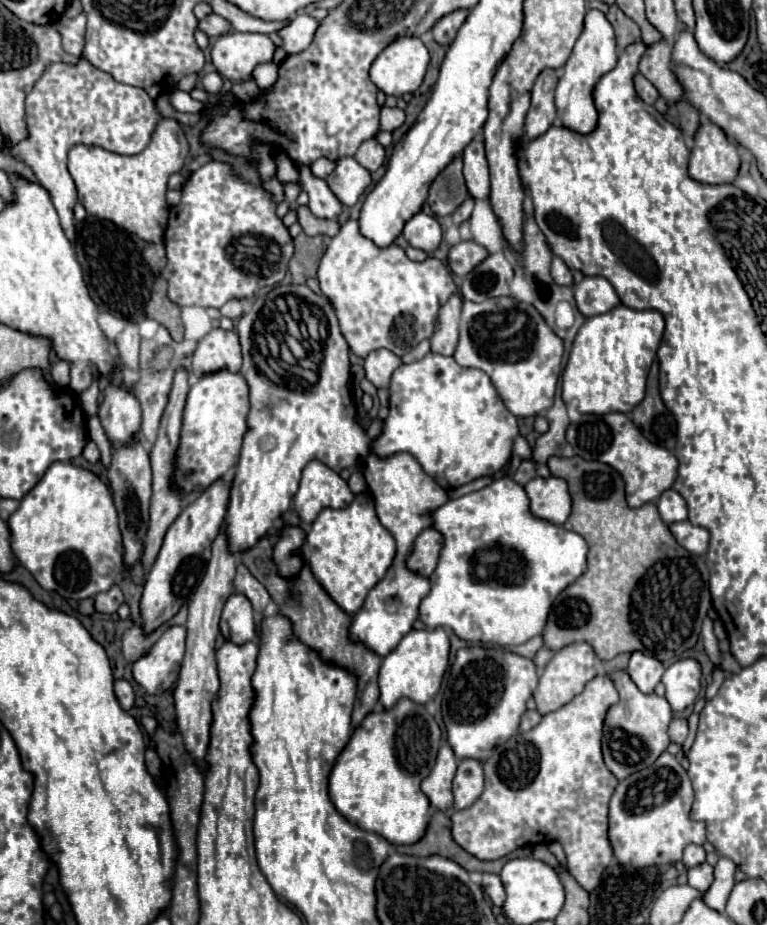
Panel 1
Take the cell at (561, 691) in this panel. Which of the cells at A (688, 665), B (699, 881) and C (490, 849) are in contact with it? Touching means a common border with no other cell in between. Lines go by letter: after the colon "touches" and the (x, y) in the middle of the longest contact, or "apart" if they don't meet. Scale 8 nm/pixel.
A: apart
B: apart
C: touches (572, 698)

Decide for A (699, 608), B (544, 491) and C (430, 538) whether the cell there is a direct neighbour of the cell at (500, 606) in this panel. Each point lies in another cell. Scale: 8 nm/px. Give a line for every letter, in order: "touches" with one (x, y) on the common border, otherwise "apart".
A: touches (573, 581)
B: touches (535, 515)
C: touches (440, 550)

